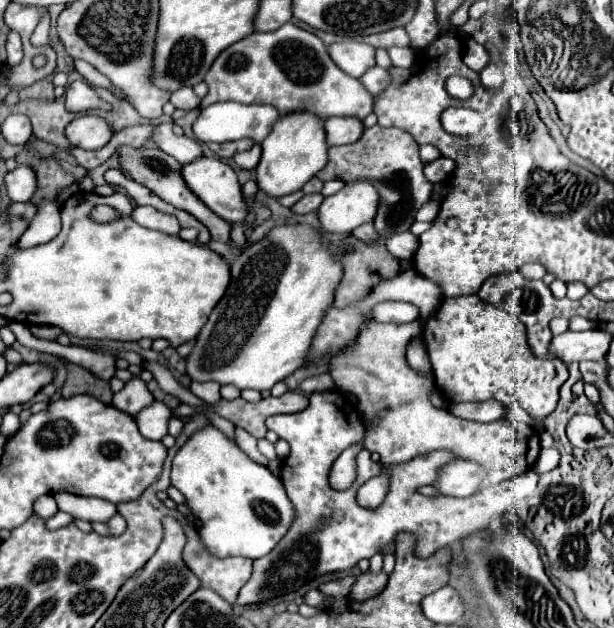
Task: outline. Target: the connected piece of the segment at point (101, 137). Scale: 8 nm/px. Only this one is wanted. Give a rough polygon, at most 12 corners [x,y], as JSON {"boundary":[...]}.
{"boundary":[[100,115],[78,117],[66,127],[70,143],[102,149],[112,125]]}

